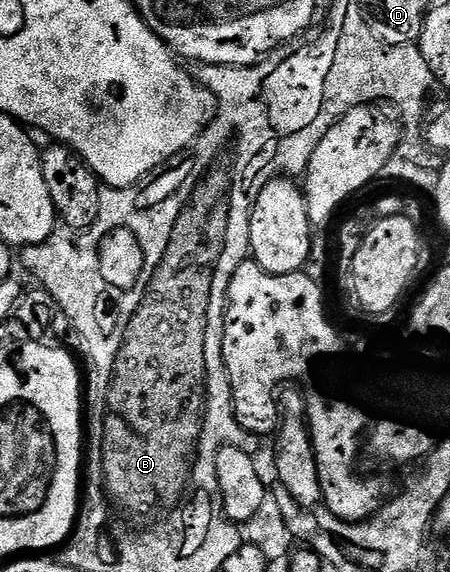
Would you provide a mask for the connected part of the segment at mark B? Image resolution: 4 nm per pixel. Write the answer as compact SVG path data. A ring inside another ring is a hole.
M332 27L329 31L322 32L309 47L304 47L301 51L294 52L289 59L282 60L276 68L264 67L265 65L255 67L201 66L198 82L216 99L216 116L208 122L208 127L196 139L190 154L137 186L101 190L98 221L94 221L94 225L87 231L74 231L70 227L60 225L44 243L23 250L25 269L40 282L37 284L43 290L48 291L50 297L57 303L63 318L66 317L72 322L73 332L77 336L88 335L88 347L92 347L92 363L96 363L96 367L92 367L91 375L86 377L86 395L96 395L94 399L98 405L100 389L104 391L102 434L96 440L94 460L100 467L104 492L112 506L146 509L155 502L176 499L176 495L196 495L196 505L222 505L222 493L218 485L218 450L216 448L240 445L245 442L243 439L246 439L246 432L236 420L236 411L232 408L232 386L228 370L222 359L222 337L224 336L224 310L228 308L228 290L232 274L238 269L238 265L246 262L250 255L250 221L252 220L250 203L256 203L254 197L259 197L268 188L269 183L281 177L303 176L314 149L318 149L318 143L326 137L326 133L342 116L359 107L380 105L376 103L392 103L404 118L416 123L424 115L424 98L427 97L428 90L434 87L432 70L430 65L426 65L426 57L422 57L419 46L393 47L391 51L384 51L384 43L381 43L379 47L372 47L372 39L367 34L365 35L360 35L356 39L361 51L348 51L345 55L343 51L348 39L340 35L338 28ZM184 359L208 359L201 365L193 387L186 380L180 379L188 371L188 363ZM191 399L200 407L208 403L209 428L204 427L201 431L188 435L187 429L183 427L183 423L188 419L183 407L184 403L190 402ZM197 449L202 451L200 467L198 463L190 463L190 451Z

